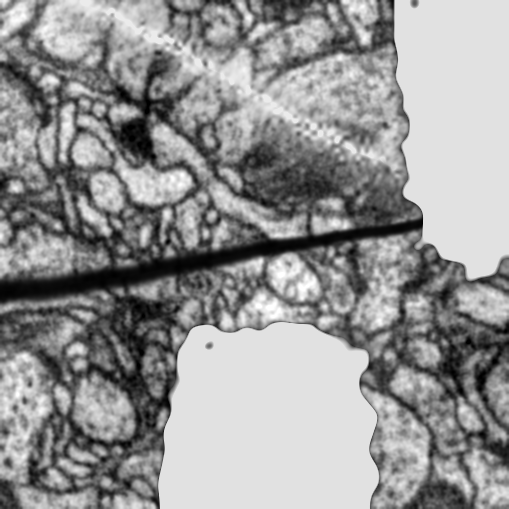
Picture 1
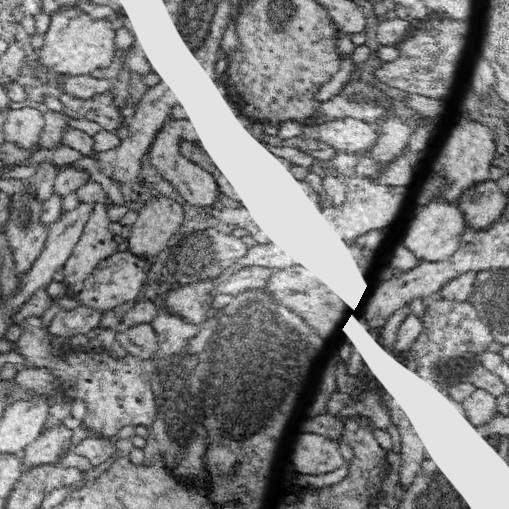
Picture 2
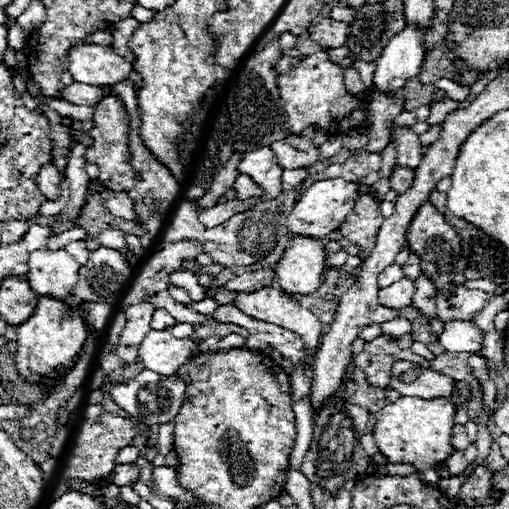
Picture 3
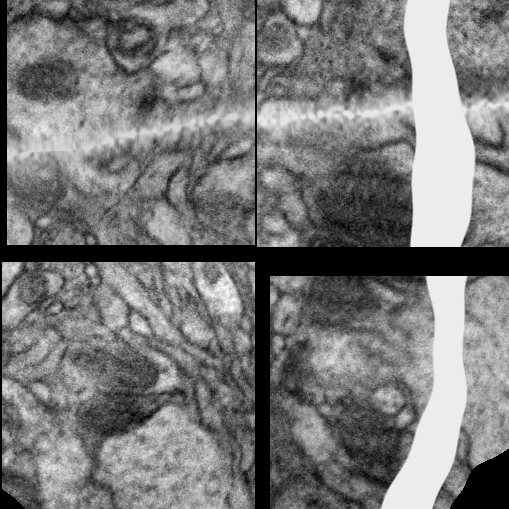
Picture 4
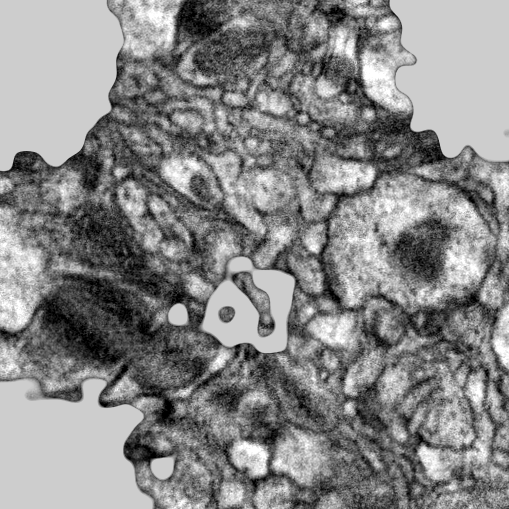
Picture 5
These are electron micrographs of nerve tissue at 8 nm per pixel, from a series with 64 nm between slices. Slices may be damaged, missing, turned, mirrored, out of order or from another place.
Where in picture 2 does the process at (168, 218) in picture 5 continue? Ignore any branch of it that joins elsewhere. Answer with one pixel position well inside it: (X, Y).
(144, 311)

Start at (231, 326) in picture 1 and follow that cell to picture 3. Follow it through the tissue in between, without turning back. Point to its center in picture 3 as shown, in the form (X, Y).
(390, 275)

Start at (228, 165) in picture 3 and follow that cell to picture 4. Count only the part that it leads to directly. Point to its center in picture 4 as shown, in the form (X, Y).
(284, 186)

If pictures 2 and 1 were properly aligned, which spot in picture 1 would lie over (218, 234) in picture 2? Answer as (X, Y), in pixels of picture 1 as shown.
(216, 243)

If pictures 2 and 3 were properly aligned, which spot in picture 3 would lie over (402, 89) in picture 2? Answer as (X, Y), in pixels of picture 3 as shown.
(120, 413)

